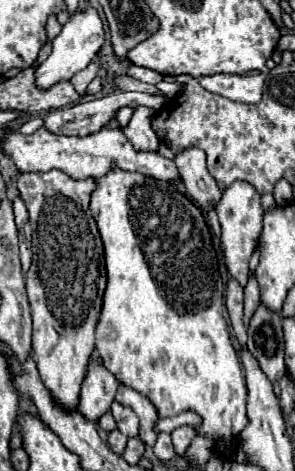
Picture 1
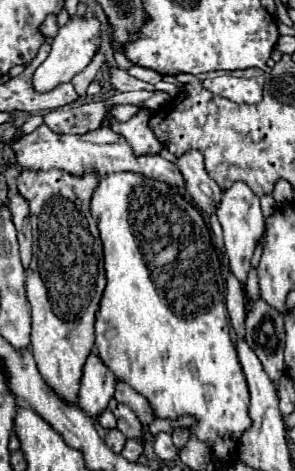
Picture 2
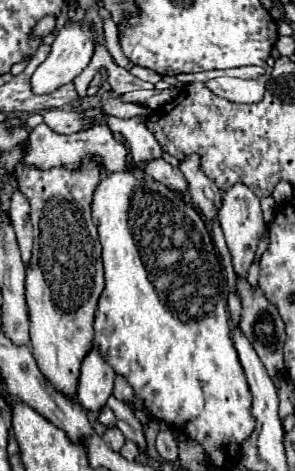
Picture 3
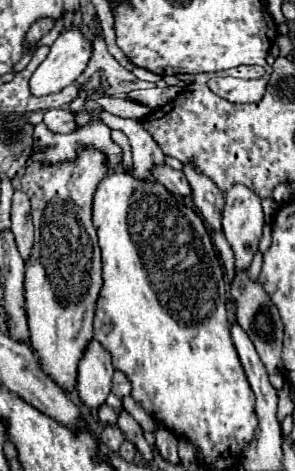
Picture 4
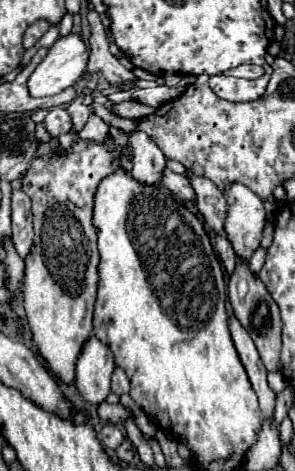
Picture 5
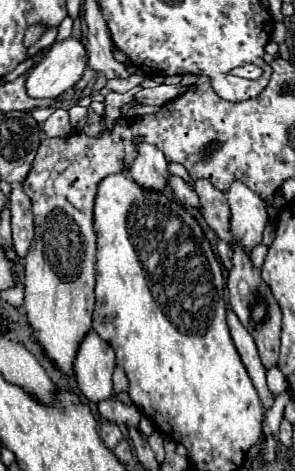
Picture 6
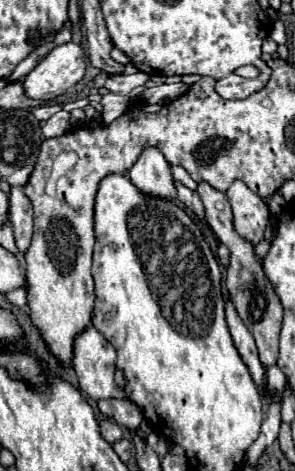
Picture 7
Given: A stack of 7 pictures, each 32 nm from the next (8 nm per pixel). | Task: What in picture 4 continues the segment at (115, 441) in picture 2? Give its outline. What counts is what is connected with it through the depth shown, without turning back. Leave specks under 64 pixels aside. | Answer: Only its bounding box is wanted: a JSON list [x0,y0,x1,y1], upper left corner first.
[98,426,124,452]

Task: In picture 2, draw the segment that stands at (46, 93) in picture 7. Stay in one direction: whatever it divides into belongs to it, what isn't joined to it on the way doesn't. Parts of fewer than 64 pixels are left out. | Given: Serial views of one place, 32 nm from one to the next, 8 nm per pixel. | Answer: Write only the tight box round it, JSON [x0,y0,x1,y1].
[32,16,100,94]

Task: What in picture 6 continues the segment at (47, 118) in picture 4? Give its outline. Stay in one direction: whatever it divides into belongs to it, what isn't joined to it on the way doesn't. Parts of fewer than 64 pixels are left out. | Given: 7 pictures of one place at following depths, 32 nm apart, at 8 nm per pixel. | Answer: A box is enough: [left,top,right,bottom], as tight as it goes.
[42,108,70,138]

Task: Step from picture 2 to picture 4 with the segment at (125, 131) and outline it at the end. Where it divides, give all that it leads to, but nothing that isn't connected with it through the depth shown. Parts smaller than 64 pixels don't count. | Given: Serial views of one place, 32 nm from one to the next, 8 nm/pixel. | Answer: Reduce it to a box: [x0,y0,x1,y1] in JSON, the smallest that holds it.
[98,108,164,180]

